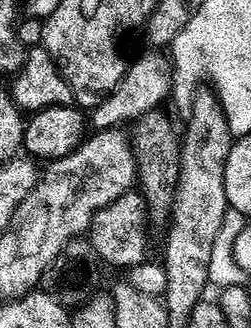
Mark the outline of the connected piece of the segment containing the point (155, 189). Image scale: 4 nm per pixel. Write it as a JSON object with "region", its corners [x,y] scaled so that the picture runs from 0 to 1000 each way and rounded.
{"region":[[[637,332],[578,341],[522,378],[518,451],[534,488],[534,534],[594,659],[673,652],[685,598],[701,588],[701,546],[717,537],[717,442],[709,399]]]}

